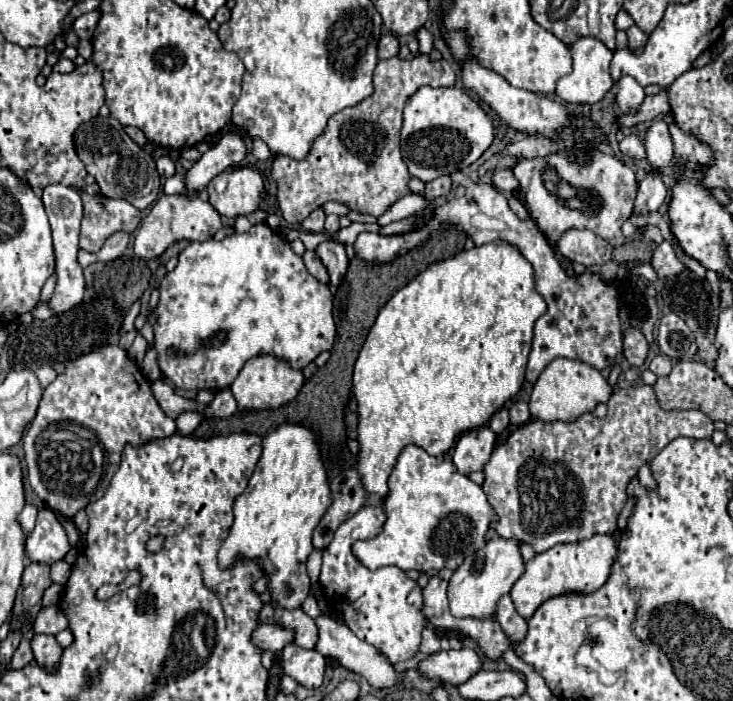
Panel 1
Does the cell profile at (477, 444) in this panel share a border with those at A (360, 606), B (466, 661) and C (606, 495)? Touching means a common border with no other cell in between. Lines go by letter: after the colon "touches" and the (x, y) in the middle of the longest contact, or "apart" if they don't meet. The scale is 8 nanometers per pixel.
A: apart
B: apart
C: touches (489, 457)

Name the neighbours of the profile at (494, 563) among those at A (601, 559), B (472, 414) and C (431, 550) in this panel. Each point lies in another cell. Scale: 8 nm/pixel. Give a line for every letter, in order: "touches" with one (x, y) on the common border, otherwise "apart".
A: touches (518, 578)
B: apart
C: touches (475, 551)

